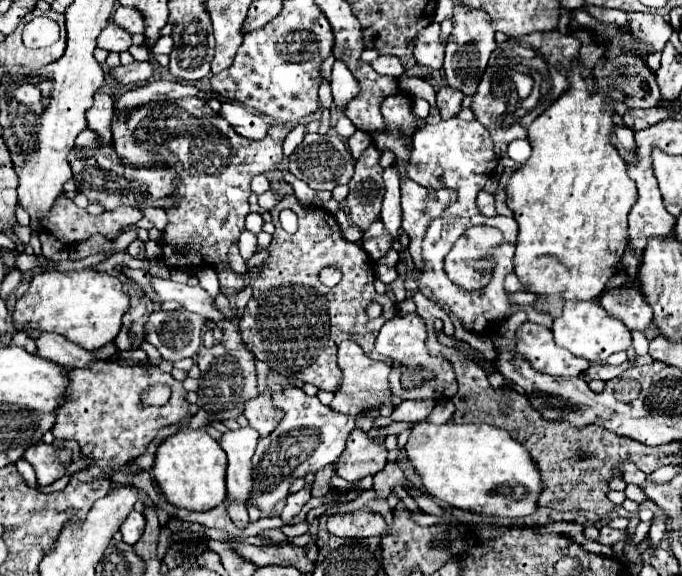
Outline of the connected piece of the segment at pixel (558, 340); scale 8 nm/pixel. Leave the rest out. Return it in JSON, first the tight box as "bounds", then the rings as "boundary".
{"bounds":[551,300,631,360],"boundary":[[[567,300],[563,306],[563,314],[553,320],[551,328],[555,336],[555,344],[561,348],[567,348],[571,354],[585,358],[585,360],[607,360],[613,352],[627,350],[631,344],[631,332],[625,330],[623,322],[617,322],[615,318],[609,318],[601,304],[597,300],[589,302],[573,302]]]}

